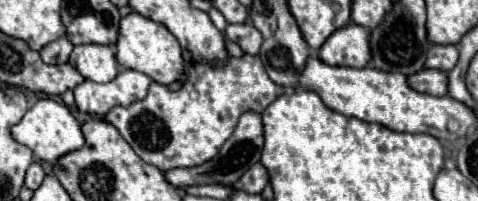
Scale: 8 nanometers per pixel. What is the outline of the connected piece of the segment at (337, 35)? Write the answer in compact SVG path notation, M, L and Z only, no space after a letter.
M351 22L335 30L319 48L317 56L329 66L365 66L371 60L367 28Z

